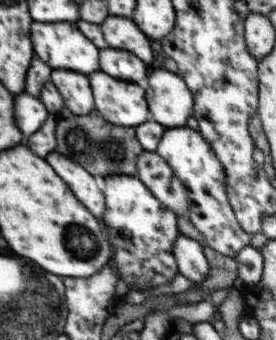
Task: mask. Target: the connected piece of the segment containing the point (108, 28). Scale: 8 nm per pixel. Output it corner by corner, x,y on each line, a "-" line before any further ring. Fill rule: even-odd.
108,16
100,28
102,28
104,40
110,48
128,50
128,52
136,54
140,60
144,60
146,64
150,64
154,60
150,40
136,28
136,24
132,20

